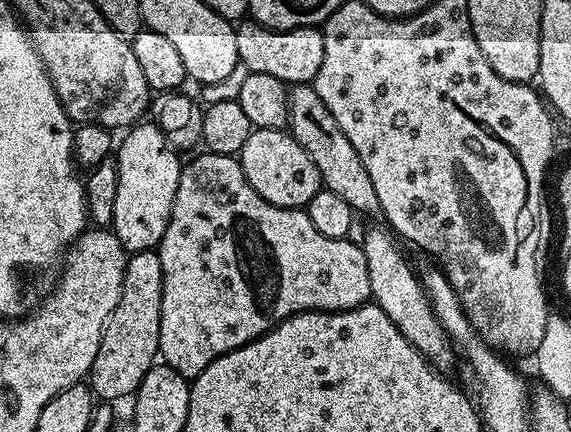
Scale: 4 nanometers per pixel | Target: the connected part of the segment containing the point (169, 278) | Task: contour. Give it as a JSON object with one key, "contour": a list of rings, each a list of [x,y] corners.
{"contour":[[[204,154],[195,156],[190,163],[188,160],[182,166],[179,189],[175,189],[175,205],[171,209],[169,224],[159,244],[159,254],[163,265],[163,301],[159,313],[159,355],[168,367],[175,369],[184,379],[190,381],[196,379],[199,373],[203,373],[203,369],[207,369],[211,361],[255,341],[261,335],[266,335],[272,327],[279,326],[291,315],[297,315],[301,311],[350,311],[370,302],[371,299],[371,277],[367,273],[367,257],[363,253],[360,242],[352,238],[323,237],[323,233],[319,233],[319,229],[311,225],[308,210],[271,205],[271,201],[259,197],[259,193],[255,193],[255,189],[243,173],[240,158],[232,155]]]}

